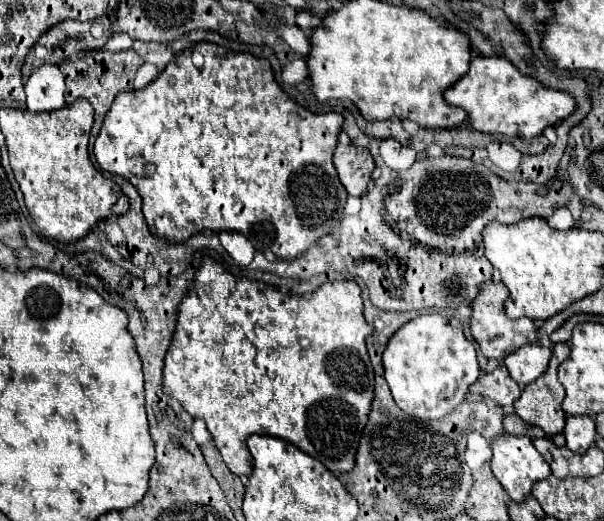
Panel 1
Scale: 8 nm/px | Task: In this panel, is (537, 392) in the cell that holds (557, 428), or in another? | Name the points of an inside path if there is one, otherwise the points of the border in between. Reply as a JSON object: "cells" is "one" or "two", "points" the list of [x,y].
{"cells":"one","points":[[555,417]]}

